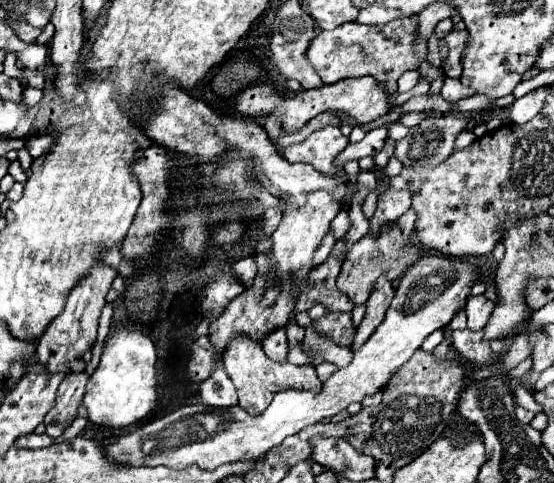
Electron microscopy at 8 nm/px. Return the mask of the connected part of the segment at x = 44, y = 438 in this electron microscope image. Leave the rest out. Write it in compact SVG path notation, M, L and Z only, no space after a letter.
M24 434L16 440L18 448L46 448L54 442L54 438L50 438L48 434Z

